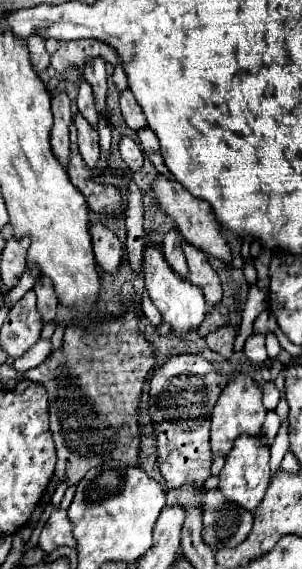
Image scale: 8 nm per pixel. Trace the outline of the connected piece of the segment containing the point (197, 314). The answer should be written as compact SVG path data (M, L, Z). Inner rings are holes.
M154 247L146 249L144 277L146 277L146 291L152 299L152 303L158 307L158 311L162 315L162 323L168 323L176 337L184 337L202 325L202 321L206 317L204 293L198 287L190 285L186 279L176 277L176 273L172 273L172 269L168 269L168 263L164 261L160 249L154 249Z

